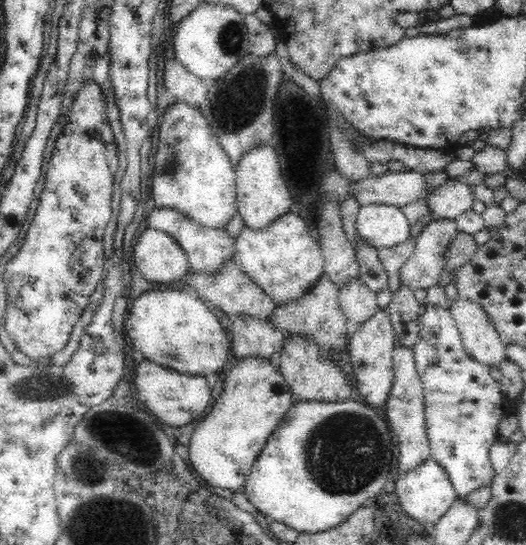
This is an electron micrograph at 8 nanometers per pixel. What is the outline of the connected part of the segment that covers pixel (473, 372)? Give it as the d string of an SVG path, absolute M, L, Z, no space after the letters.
M423 303L419 336L412 348L423 383L431 456L445 469L457 497L466 498L476 489L487 487L496 474L488 453L497 440L498 423L506 416L504 395L491 376L491 367L469 356L450 308Z

